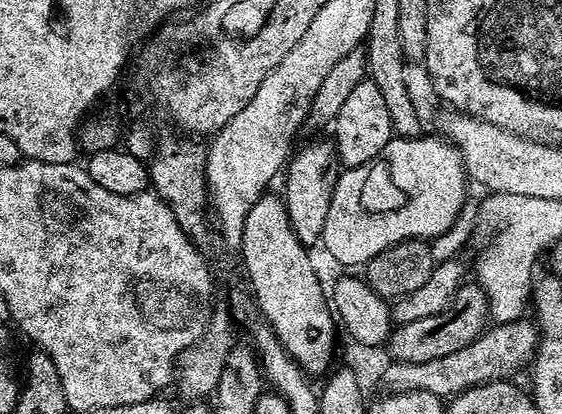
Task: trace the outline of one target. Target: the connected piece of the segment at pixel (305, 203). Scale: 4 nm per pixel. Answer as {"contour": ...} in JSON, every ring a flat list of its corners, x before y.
{"contour":[[332,141,309,142,301,151,290,157,284,171,285,194,283,201,285,211,291,220,291,228,306,248,316,247,323,236,323,224,327,222,327,208,331,208,331,196,335,181,335,147]]}

